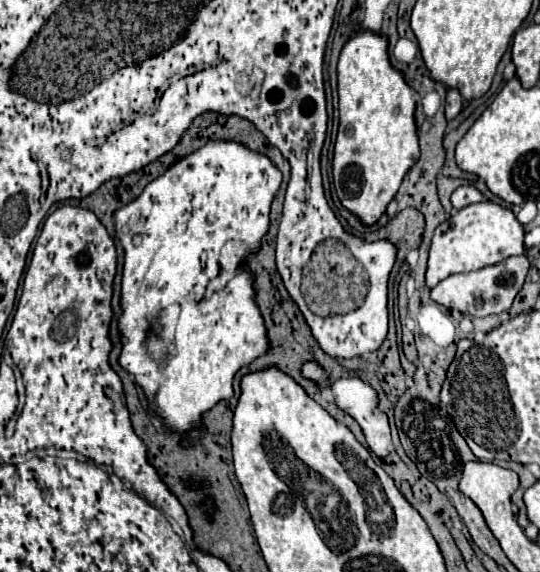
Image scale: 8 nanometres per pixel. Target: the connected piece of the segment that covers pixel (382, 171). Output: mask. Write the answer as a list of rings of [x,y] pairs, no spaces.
[[[361,31],[347,41],[339,57],[337,75],[339,133],[333,155],[335,193],[341,205],[369,227],[383,217],[405,173],[419,159],[413,121],[417,93],[405,83],[403,75],[391,67],[387,39],[371,31]]]

